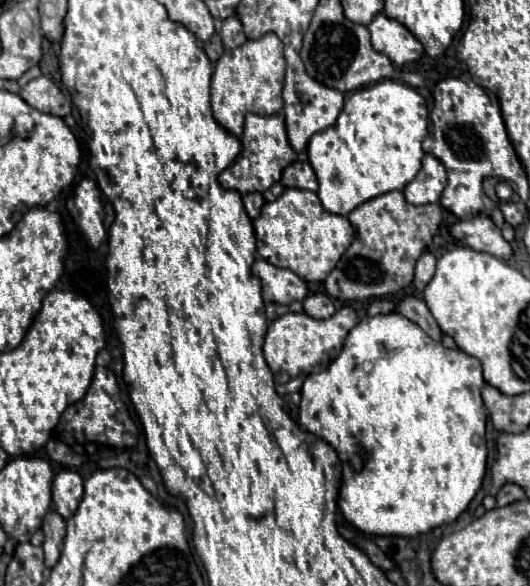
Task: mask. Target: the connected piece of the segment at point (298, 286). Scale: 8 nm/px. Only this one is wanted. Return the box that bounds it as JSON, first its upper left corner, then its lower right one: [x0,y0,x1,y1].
[252,258,308,304]

